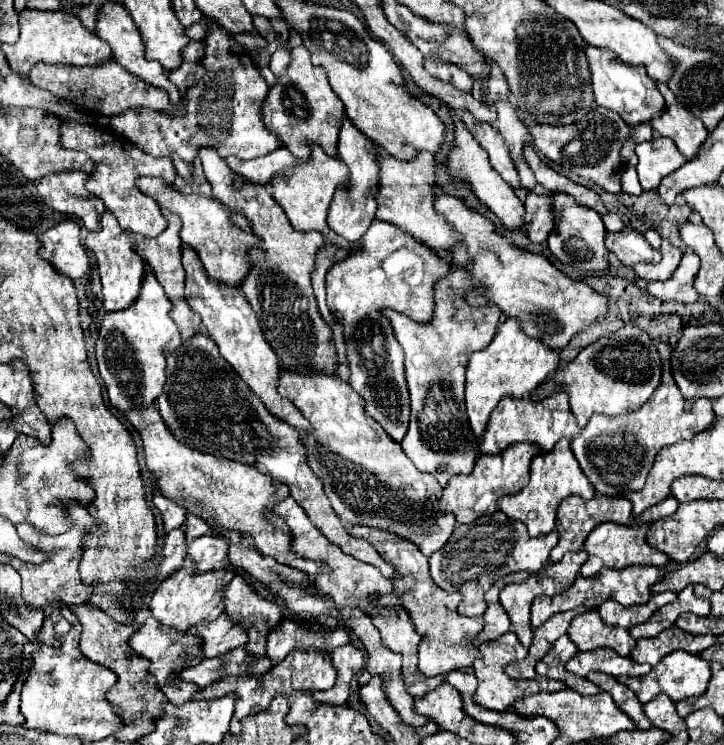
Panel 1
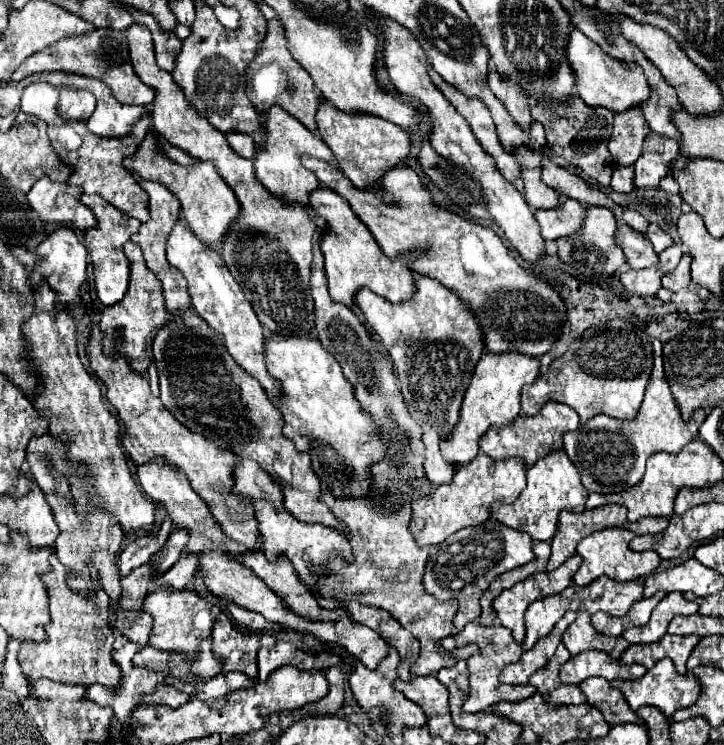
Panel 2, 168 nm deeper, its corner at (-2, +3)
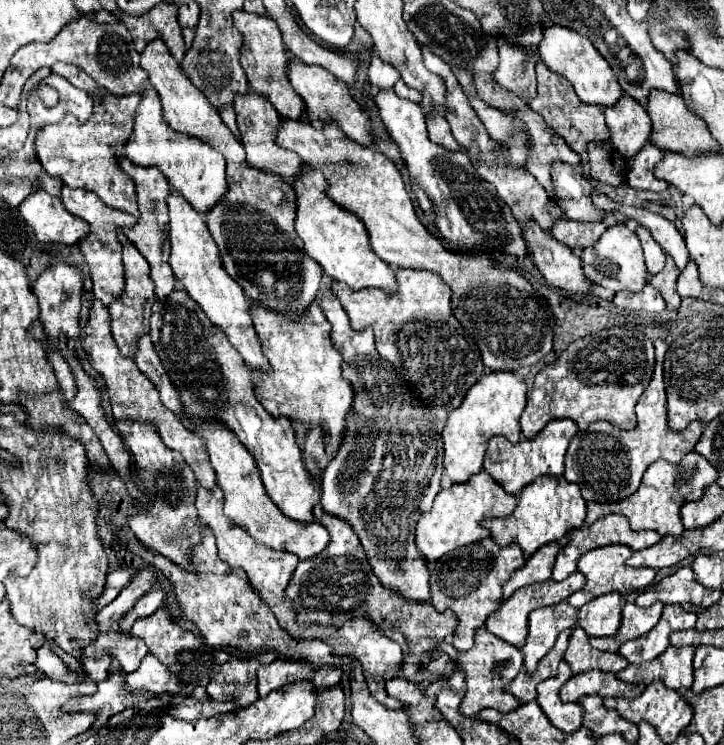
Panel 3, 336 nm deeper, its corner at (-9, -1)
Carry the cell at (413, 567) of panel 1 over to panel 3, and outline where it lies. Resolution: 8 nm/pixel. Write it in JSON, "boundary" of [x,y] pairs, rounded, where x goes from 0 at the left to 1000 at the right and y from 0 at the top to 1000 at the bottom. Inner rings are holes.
{"boundary":[[[441,677],[432,682],[432,690],[435,698],[452,709],[457,725],[446,741],[435,744],[435,749],[413,754],[402,773],[402,781],[396,784],[394,797],[407,811],[413,838],[454,838],[471,843],[474,835],[488,832],[490,827],[493,830],[501,827],[515,832],[523,840],[523,846],[546,846],[559,854],[565,867],[565,875],[557,881],[554,891],[554,907],[559,913],[593,918],[612,905],[626,905],[626,891],[615,891],[612,897],[595,897],[604,891],[590,889],[584,891],[584,883],[590,875],[601,872],[606,862],[612,862],[620,851],[626,851],[631,838],[628,824],[626,821],[609,824],[595,811],[568,808],[529,789],[521,773],[512,768],[507,746],[485,706],[468,695],[457,695],[454,690],[449,690]],[[581,894],[587,894],[584,902]]]}

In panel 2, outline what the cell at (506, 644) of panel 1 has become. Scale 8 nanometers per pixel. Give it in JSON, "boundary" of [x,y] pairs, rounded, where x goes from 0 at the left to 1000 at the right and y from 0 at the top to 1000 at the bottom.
{"boundary":[[[657,835],[646,838],[641,843],[641,848],[630,851],[630,856],[635,859],[635,864],[649,864],[655,862],[663,870],[663,878],[649,881],[646,889],[646,899],[649,899],[649,932],[641,942],[641,956],[663,956],[663,953],[677,953],[677,948],[682,948],[685,942],[691,942],[688,934],[688,921],[691,921],[691,902],[699,891],[704,889],[715,889],[721,881],[721,867],[710,862],[707,848],[696,840],[677,840],[677,843],[663,843]]]}

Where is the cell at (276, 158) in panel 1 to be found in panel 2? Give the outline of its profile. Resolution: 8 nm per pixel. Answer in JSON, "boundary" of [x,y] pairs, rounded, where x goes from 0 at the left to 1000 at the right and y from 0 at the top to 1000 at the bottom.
{"boundary":[[[315,180],[315,193],[320,196],[320,201],[326,207],[331,207],[334,212],[343,212],[343,215],[354,215],[354,199],[351,199],[351,191],[343,188],[343,183],[337,180]]]}

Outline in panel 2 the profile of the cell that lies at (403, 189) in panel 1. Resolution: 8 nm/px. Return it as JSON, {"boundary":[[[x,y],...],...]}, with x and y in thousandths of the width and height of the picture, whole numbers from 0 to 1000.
{"boundary":[[[445,137],[436,161],[439,161],[439,183],[453,193],[453,199],[467,212],[472,231],[497,255],[525,255],[525,239],[530,236],[530,231],[550,223],[561,223],[569,207],[566,180],[552,169],[528,161],[522,156],[481,153],[464,148],[453,137]]]}

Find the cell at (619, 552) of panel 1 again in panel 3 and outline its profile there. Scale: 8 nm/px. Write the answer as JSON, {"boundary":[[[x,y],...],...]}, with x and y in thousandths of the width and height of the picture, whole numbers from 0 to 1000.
{"boundary":[[[844,730],[844,733],[833,733],[833,736],[825,736],[825,738],[816,738],[811,744],[805,744],[797,754],[797,765],[805,768],[808,773],[808,787],[789,797],[783,803],[783,808],[791,813],[791,816],[802,816],[805,811],[822,805],[825,800],[833,800],[833,797],[841,797],[841,795],[855,795],[858,800],[872,800],[872,797],[880,797],[880,795],[888,795],[905,776],[905,765],[896,765],[896,762],[869,762],[863,760],[863,752],[872,746],[872,738],[866,733],[858,733],[858,730]]]}

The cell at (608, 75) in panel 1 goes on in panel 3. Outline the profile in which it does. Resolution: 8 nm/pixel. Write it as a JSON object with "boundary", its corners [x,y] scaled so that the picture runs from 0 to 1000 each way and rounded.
{"boundary":[[[753,27],[750,51],[744,56],[744,75],[761,97],[769,97],[789,110],[789,115],[794,118],[802,137],[825,140],[825,142],[847,142],[860,129],[860,121],[858,121],[852,105],[847,102],[838,81],[827,72],[827,67],[816,59],[816,54],[811,48],[805,48],[794,40],[786,40],[780,35]]]}

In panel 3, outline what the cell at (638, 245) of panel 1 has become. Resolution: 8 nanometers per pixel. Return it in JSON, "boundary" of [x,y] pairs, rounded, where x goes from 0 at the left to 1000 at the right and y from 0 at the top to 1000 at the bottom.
{"boundary":[[[880,303],[877,311],[880,311],[883,322],[885,322],[885,330],[888,330],[888,338],[891,338],[891,354],[894,354],[896,368],[907,368],[919,357],[919,338],[907,330],[907,325],[902,322],[899,311],[891,303]]]}

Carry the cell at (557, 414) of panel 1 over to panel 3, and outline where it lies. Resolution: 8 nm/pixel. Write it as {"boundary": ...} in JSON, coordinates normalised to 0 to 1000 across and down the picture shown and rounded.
{"boundary":[[[764,564],[758,566],[736,591],[720,591],[717,596],[706,596],[695,585],[681,585],[675,591],[675,601],[670,609],[667,631],[698,655],[709,666],[717,663],[728,650],[733,650],[742,639],[778,639],[778,612],[783,607],[786,591],[797,583],[797,569],[791,564]]]}

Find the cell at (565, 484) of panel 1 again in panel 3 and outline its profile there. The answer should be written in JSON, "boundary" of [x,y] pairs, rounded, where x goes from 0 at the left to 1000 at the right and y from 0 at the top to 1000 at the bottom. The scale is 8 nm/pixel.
{"boundary":[[[747,639],[731,652],[725,652],[714,668],[714,682],[709,690],[698,695],[670,695],[664,706],[675,709],[678,722],[689,733],[717,730],[725,749],[731,749],[739,738],[744,738],[750,730],[775,725],[786,711],[802,709],[808,701],[808,671],[802,668],[800,652],[786,650],[778,639],[761,642]]]}

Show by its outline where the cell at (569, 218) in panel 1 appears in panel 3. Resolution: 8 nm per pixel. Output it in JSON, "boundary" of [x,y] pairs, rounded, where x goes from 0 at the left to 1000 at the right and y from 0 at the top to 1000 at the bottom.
{"boundary":[[[852,301],[841,309],[836,309],[830,322],[811,341],[805,341],[802,349],[805,349],[808,370],[816,373],[819,381],[827,381],[847,392],[855,392],[855,389],[883,392],[894,381],[894,360],[891,360],[891,349],[888,349],[885,325],[883,325],[880,314],[872,311],[863,301]]]}

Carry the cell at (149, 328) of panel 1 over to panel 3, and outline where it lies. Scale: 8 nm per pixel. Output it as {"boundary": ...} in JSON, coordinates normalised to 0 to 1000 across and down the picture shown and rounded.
{"boundary":[[[162,309],[162,319],[170,328],[173,387],[170,387],[170,395],[151,411],[153,448],[164,467],[184,467],[189,462],[192,451],[206,446],[206,424],[209,424],[209,408],[214,405],[214,384],[206,373],[206,357],[203,357],[203,349],[195,344],[195,338],[175,322],[175,317],[167,309]]]}

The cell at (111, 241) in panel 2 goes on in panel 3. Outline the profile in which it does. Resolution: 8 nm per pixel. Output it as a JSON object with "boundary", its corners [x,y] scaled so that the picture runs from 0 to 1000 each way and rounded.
{"boundary":[[[87,250],[87,277],[93,285],[109,290],[115,298],[123,301],[123,317],[109,325],[109,336],[115,341],[117,354],[123,357],[126,376],[128,376],[128,395],[134,403],[140,403],[145,411],[151,411],[173,384],[170,373],[170,352],[167,352],[167,325],[162,322],[159,309],[170,303],[184,303],[186,293],[175,285],[151,279],[140,266],[131,266],[123,255],[104,255],[95,250]]]}

